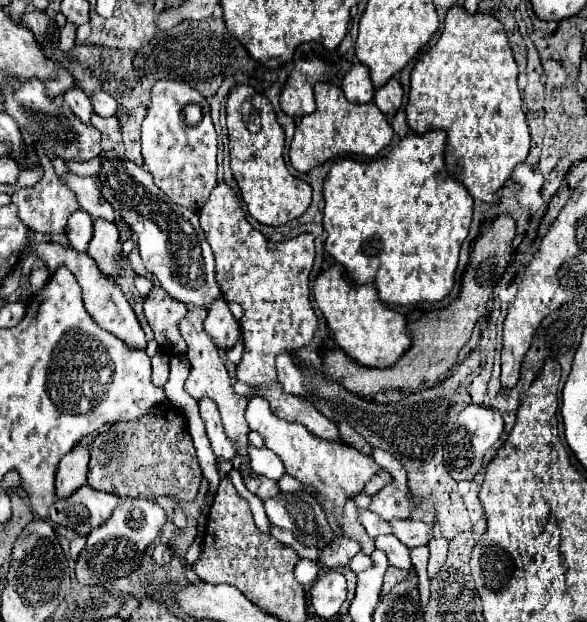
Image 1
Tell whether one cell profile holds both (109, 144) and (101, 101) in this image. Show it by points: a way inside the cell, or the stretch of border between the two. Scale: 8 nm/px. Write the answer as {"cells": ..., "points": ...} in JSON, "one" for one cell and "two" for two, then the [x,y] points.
{"cells":"two","points":[[93,114],[99,115],[103,118],[115,116]]}

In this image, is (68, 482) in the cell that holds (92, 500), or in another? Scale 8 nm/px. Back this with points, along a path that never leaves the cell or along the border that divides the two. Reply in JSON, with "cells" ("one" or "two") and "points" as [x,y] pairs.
{"cells":"two","points":[[56,500],[67,499],[68,497],[70,497],[72,493],[75,493],[78,489],[80,489],[80,487],[83,487],[85,484],[87,484]]}

